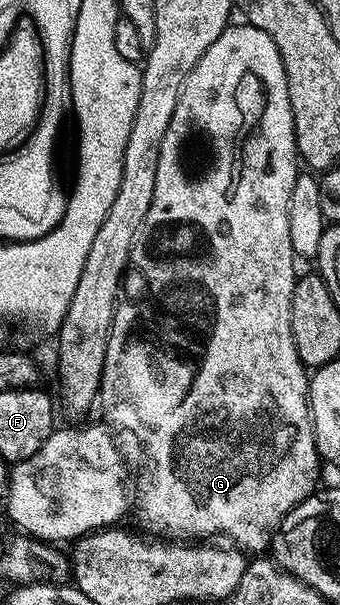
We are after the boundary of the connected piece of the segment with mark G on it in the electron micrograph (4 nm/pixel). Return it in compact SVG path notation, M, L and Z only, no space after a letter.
M246 22L238 23L232 23L226 28L217 38L217 42L213 42L213 46L209 46L209 50L205 50L205 54L201 54L201 62L197 62L197 66L193 66L193 70L185 78L183 88L180 90L179 97L177 98L177 110L173 110L173 118L169 118L169 126L165 126L165 138L161 138L161 154L157 154L157 180L153 185L153 203L149 205L149 214L145 214L145 222L141 222L139 235L136 236L135 244L131 248L129 264L133 272L135 268L135 284L139 287L139 292L131 292L128 296L126 293L125 298L120 299L119 303L115 306L113 322L111 323L109 338L107 339L105 366L103 367L103 377L99 383L97 400L100 405L103 403L104 417L102 416L102 419L116 429L124 428L125 431L132 432L143 443L143 448L147 451L147 469L144 470L143 481L139 484L139 505L136 508L134 505L133 508L133 514L135 510L135 516L139 519L140 526L138 525L138 527L144 533L150 534L155 538L174 538L179 542L203 542L208 538L215 538L211 536L228 536L231 539L228 541L244 553L263 554L268 551L277 529L283 523L283 519L305 497L316 491L317 484L315 484L315 479L319 476L321 457L315 445L315 435L313 434L313 426L311 425L311 408L307 405L309 372L308 369L303 367L301 358L297 354L297 346L293 346L293 326L291 325L291 299L293 298L293 290L295 289L297 279L297 271L295 272L297 253L295 253L293 246L289 242L289 194L293 194L293 182L301 174L301 168L295 165L295 160L297 161L295 123L293 122L293 110L289 102L287 75L285 74L285 66L281 62L281 54L277 50L273 38L269 38L269 34L265 34L265 30L261 30L257 26Z

